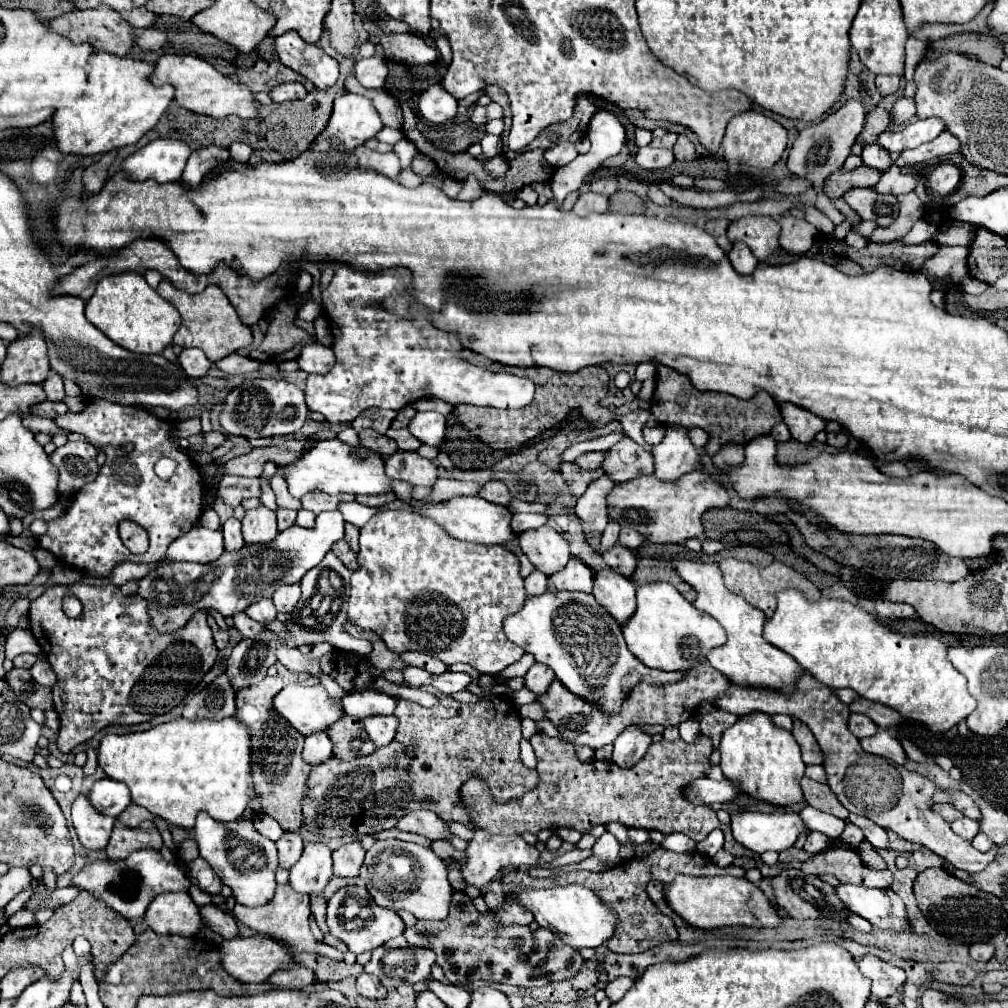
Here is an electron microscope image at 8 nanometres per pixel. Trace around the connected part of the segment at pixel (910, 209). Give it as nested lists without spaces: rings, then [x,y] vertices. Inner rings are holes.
[[[908,193],[908,195],[898,195],[898,205],[900,205],[900,215],[898,219],[890,225],[890,227],[880,227],[876,229],[870,239],[876,243],[890,243],[890,241],[898,241],[900,237],[904,237],[912,225],[922,217],[924,213],[924,205],[918,199],[916,193]]]

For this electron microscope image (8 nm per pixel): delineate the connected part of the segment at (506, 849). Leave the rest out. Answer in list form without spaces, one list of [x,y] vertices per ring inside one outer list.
[[[472,823],[472,829],[476,831],[476,835],[466,849],[468,861],[466,861],[466,865],[462,865],[462,875],[468,885],[474,885],[476,889],[484,889],[498,875],[498,871],[508,865],[520,867],[520,865],[536,865],[538,863],[536,847],[528,845],[520,835],[490,835],[484,829],[478,829],[474,823]]]

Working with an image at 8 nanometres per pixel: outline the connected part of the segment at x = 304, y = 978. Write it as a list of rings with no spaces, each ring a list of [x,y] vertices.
[[[292,965],[286,971],[274,973],[268,981],[274,987],[282,987],[282,989],[304,989],[310,983],[314,983],[314,973],[302,965]]]

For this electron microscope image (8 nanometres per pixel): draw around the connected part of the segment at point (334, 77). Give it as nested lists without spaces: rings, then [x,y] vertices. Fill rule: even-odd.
[[[294,31],[276,37],[276,51],[286,67],[304,75],[316,89],[328,89],[338,81],[338,61],[318,45],[302,41]]]

